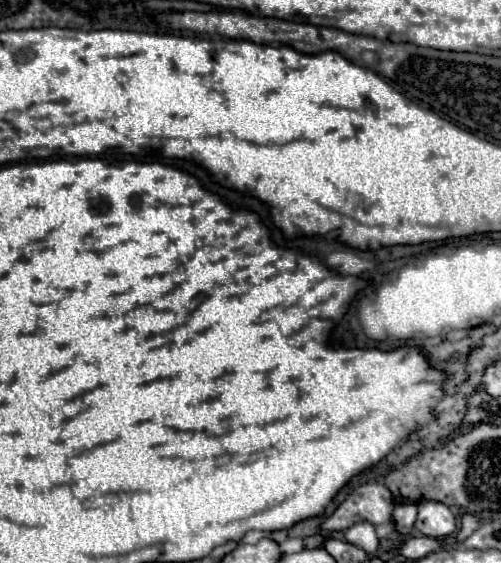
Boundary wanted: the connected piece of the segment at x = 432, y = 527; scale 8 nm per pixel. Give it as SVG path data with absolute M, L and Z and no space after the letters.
M427 501L427 503L419 503L419 515L417 515L415 527L425 537L441 539L457 531L457 519L447 505Z

